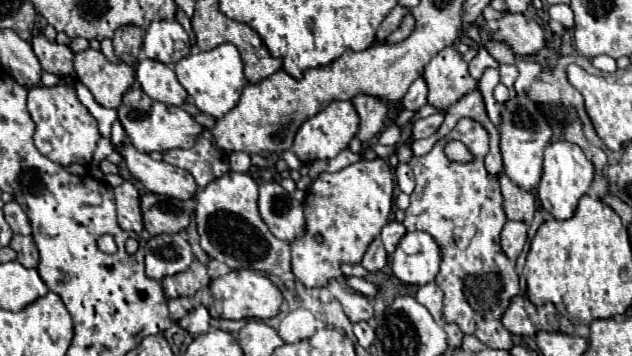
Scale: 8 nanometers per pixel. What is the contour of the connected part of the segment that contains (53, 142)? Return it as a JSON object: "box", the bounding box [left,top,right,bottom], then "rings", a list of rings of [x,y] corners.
{"box":[28,85,100,167],"rings":[[[72,85],[30,89],[28,91],[28,113],[36,125],[34,145],[42,155],[46,155],[50,161],[56,161],[64,167],[72,163],[80,163],[80,165],[90,163],[96,143],[100,139],[100,133],[98,133],[96,119],[78,101]]]}

